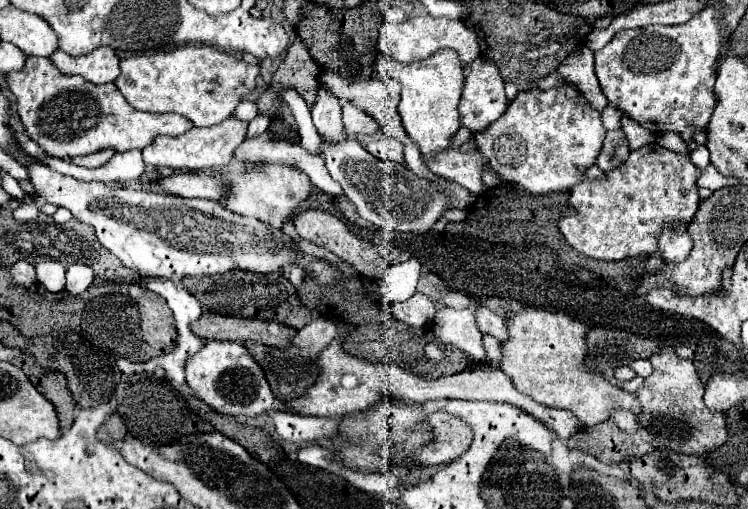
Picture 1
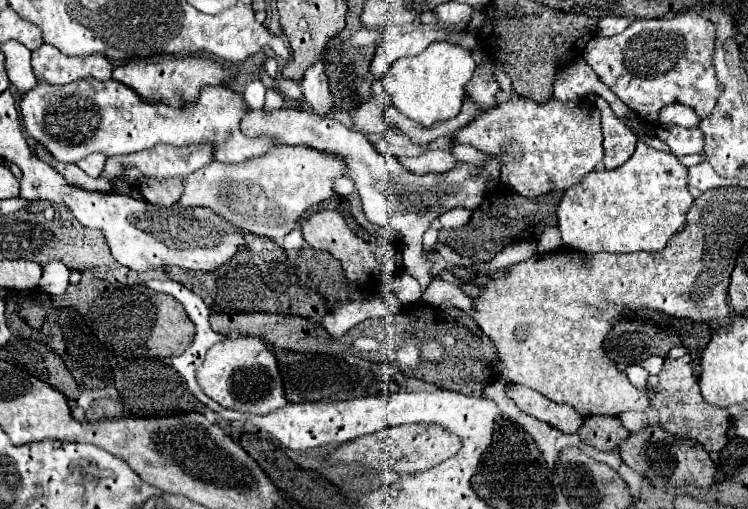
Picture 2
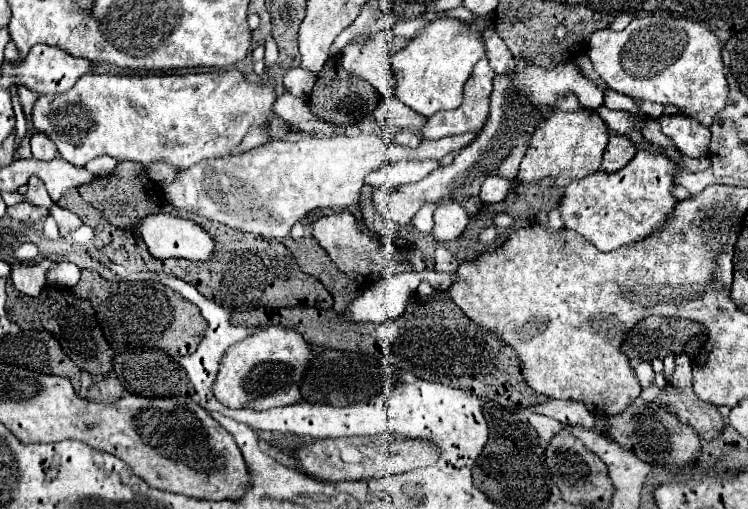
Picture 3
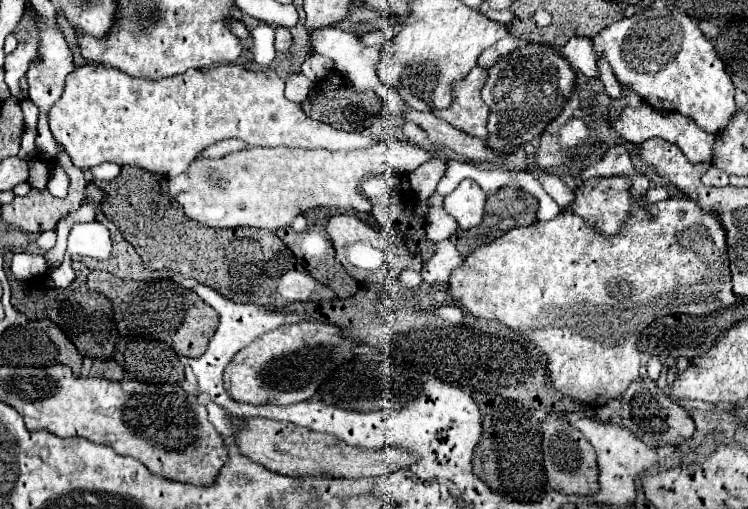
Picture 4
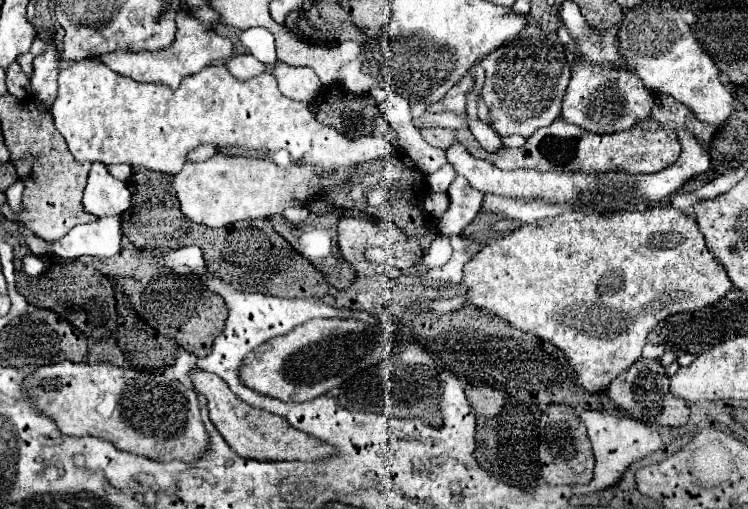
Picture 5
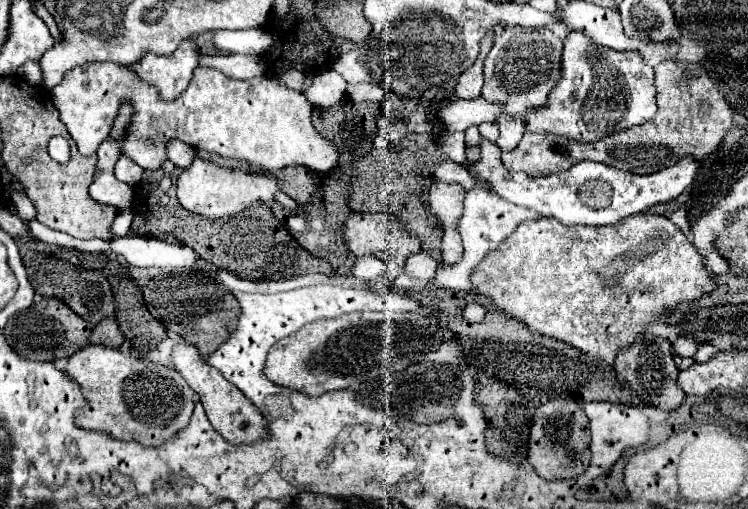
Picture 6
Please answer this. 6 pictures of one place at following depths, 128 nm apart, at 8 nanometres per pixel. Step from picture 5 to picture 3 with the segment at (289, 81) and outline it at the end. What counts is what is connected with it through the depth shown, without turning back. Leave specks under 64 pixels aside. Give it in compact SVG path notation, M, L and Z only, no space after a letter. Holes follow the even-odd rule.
M288 92L280 94L276 102L272 104L272 110L276 116L280 116L294 132L300 130L300 134L310 134L310 136L334 136L334 134L346 134L346 126L336 126L330 122L320 122L316 118L308 104L302 98L296 98Z

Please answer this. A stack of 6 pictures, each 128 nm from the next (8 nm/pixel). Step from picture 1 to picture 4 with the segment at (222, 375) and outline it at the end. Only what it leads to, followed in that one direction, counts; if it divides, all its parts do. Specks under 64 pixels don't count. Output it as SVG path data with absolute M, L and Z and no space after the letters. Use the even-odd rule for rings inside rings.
M294 322L280 326L242 348L224 370L224 388L236 402L296 404L316 394L328 372L354 356L354 340L344 340L340 328L322 322Z

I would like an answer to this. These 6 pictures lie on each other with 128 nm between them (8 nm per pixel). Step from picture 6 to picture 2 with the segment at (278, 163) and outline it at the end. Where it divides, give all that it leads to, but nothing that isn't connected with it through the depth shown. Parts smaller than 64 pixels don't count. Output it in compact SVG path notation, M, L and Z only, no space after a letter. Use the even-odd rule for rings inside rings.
M84 78L62 86L38 80L32 90L22 94L20 112L28 136L48 148L60 162L78 162L94 152L120 156L162 142L184 146L206 140L214 144L214 158L218 162L244 162L280 146L280 142L274 142L268 135L260 138L240 136L238 124L246 114L246 104L242 94L228 86L204 86L196 104L178 110L166 104L144 104L136 92L116 80L100 82Z

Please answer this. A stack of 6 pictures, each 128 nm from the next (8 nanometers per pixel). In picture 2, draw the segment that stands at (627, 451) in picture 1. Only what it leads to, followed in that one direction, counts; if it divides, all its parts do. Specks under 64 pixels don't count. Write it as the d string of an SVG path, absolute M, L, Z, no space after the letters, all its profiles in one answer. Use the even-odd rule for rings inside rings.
M590 416L584 418L578 436L582 438L582 442L598 448L600 452L610 452L618 448L620 442L630 436L630 432L616 416Z

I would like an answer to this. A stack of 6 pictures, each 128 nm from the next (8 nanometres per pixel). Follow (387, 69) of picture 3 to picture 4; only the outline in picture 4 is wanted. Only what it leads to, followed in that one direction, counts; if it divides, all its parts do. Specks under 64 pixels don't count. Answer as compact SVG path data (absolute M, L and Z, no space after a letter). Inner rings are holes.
M324 28L320 30L314 38L314 44L310 44L310 48L318 54L324 54L324 56L330 56L334 60L334 66L336 70L340 70L342 74L346 74L354 88L364 92L364 90L374 90L382 100L384 100L384 107L396 118L402 118L402 108L406 106L404 100L400 100L400 94L392 88L392 86L384 86L384 82L380 80L378 76L378 70L376 66L380 64L382 60L382 46L364 46L358 38L354 38L350 32L344 32L344 30L338 30L338 28Z

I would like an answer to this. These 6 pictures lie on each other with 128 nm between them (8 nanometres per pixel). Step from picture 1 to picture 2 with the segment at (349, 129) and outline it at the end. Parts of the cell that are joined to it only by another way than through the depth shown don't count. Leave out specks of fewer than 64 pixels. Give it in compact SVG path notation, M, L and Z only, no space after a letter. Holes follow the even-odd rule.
M388 96L384 98L368 98L366 102L362 102L360 106L352 108L350 120L354 122L354 126L362 132L370 132L370 134L380 134L386 132L386 120L384 120L384 106L388 102Z

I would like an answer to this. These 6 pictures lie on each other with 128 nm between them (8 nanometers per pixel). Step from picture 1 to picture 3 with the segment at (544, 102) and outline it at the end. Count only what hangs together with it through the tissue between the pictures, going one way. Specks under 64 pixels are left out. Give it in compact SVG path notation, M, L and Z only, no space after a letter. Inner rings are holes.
M580 108L574 112L564 110L548 112L530 136L528 148L520 162L518 180L522 184L534 184L544 178L552 178L556 186L568 186L572 180L584 178L600 170L606 142L608 142L608 128L596 110ZM466 132L440 140L424 140L416 150L386 142L374 134L354 138L298 136L292 138L292 142L274 140L240 156L202 160L182 170L176 180L164 188L164 196L174 208L196 212L248 234L282 240L290 236L292 226L314 208L348 208L358 204L360 188L368 172L398 160L440 160L450 152L462 150L476 136L478 134Z

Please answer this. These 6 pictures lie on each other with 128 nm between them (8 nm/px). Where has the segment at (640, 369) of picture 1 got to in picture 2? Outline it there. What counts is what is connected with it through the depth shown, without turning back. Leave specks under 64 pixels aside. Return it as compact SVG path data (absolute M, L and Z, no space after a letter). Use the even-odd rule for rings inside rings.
M650 356L650 358L646 358L640 366L648 372L648 374L658 374L660 370L662 370L662 358L660 356Z

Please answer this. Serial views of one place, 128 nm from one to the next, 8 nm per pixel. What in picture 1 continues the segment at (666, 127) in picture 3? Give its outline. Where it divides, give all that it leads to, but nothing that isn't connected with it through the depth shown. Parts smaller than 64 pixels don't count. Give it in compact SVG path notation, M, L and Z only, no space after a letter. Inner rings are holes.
M666 132L666 134L662 134L662 136L658 138L658 142L660 142L664 148L672 150L672 152L680 152L680 154L686 154L686 152L688 152L686 146L684 146L684 140L680 140L678 134Z

